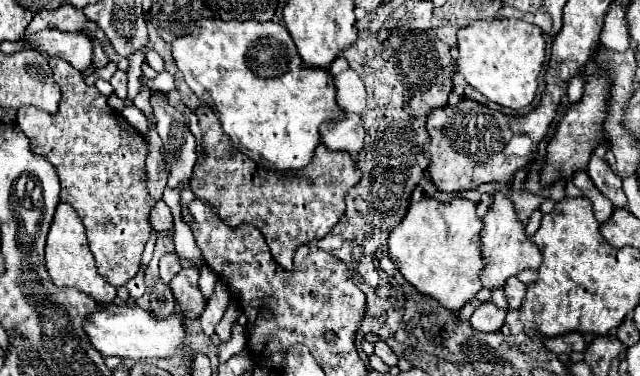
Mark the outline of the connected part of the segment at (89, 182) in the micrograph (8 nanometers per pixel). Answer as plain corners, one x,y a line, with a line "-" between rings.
49,60
56,83
61,88
61,102
57,114
47,114
43,110
25,106
17,110
17,124
25,132
31,142
31,150
43,158
47,158
61,180
61,202
69,204
77,216
81,218
89,248
95,256
97,272
115,288
125,286
137,272
139,260
143,254
143,246
153,232
149,214
155,206
155,200
147,192
147,172
145,172
145,158
147,158
147,140
113,108
109,108
107,98
95,88
87,86
83,80
83,72
75,70
69,62
63,60

